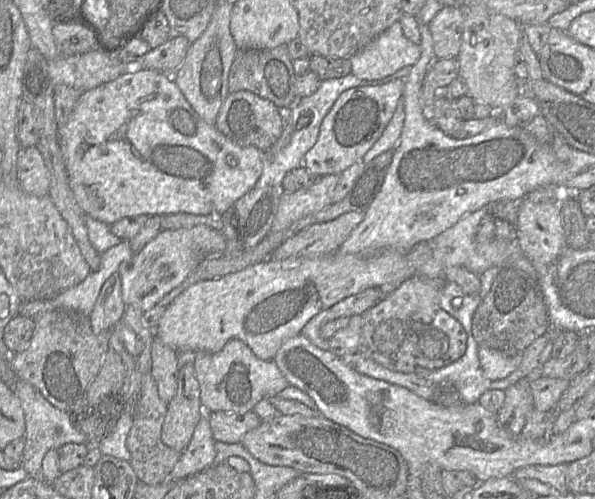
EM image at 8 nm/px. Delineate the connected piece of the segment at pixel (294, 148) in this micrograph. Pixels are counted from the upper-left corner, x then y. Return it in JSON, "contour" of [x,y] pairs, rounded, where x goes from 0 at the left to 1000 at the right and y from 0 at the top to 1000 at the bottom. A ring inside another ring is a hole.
{"contour":[[[681,132],[654,152],[630,160],[605,158],[590,146],[580,154],[550,158],[541,162],[534,178],[521,192],[501,196],[499,204],[487,220],[476,220],[479,224],[479,242],[474,269],[449,305],[440,307],[442,343],[427,375],[434,375],[435,379],[474,381],[477,353],[484,343],[509,331],[513,309],[533,285],[538,253],[545,234],[576,184],[603,172],[634,172],[666,158],[682,158],[692,134],[694,132]]]}

